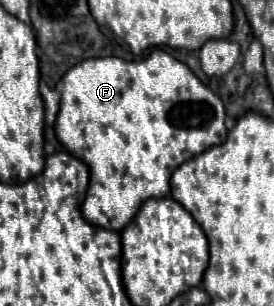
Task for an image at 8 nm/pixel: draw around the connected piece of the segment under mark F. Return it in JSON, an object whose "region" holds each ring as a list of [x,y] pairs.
{"region":[[[152,50],[142,62],[124,62],[120,58],[88,58],[76,64],[56,84],[60,92],[60,112],[55,122],[55,133],[61,145],[84,160],[90,168],[90,186],[82,204],[82,216],[92,226],[120,232],[136,214],[136,206],[144,198],[164,198],[170,194],[170,176],[176,166],[194,158],[196,154],[224,144],[224,104],[206,88],[194,72],[174,60],[164,50]]]}

